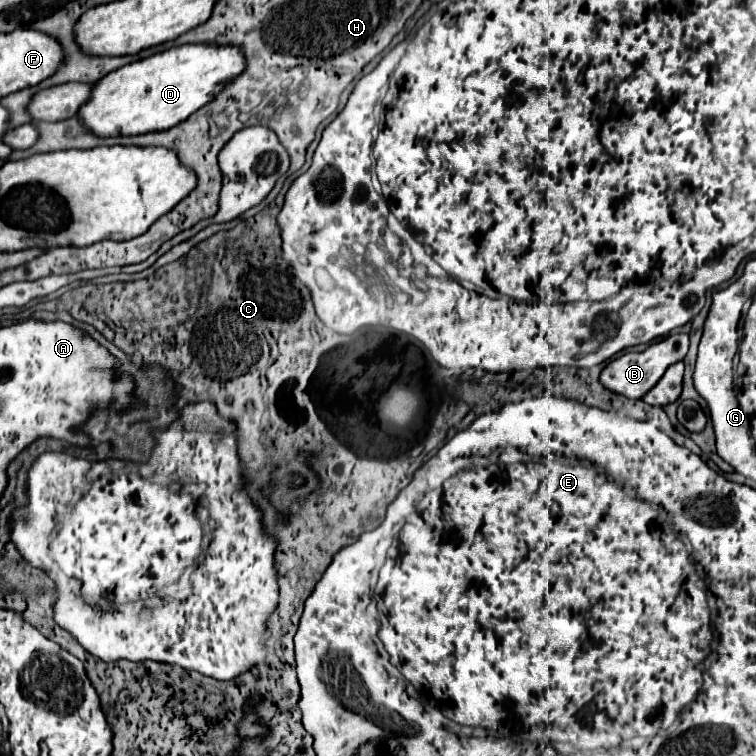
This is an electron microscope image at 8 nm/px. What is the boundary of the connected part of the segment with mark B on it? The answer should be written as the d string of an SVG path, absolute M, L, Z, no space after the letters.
M676 333L676 335L668 335L666 339L662 339L658 343L652 343L646 351L628 351L628 353L620 355L618 359L612 359L604 367L600 381L606 389L610 389L614 393L620 393L628 399L642 399L662 379L662 375L666 373L666 369L670 365L674 365L686 357L688 345L690 345L688 333Z

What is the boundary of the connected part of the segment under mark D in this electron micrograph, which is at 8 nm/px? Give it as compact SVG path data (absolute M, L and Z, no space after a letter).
M180 45L120 67L94 85L94 99L78 113L96 135L142 135L166 131L214 101L222 89L246 71L242 47Z

